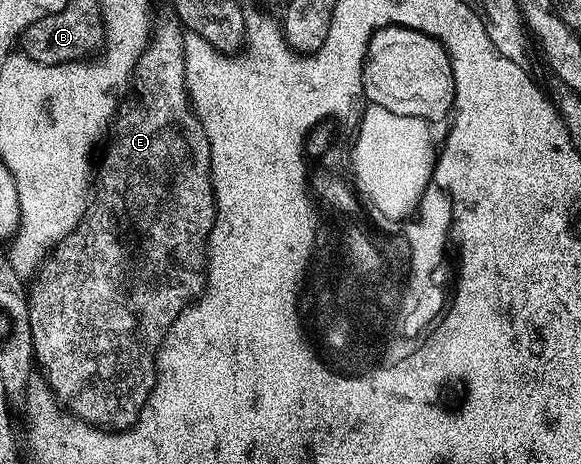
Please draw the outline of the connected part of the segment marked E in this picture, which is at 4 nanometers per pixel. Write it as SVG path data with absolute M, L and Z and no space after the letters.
M180 33L154 35L152 42L137 61L135 86L136 82L141 103L131 107L122 118L120 115L112 127L111 137L108 139L109 147L106 148L105 155L102 158L100 155L99 158L99 169L95 174L95 201L91 209L86 217L80 219L77 229L56 247L53 254L40 267L35 278L37 283L34 286L32 283L28 291L33 353L36 363L49 373L48 387L70 413L84 419L85 422L92 422L101 428L112 428L117 432L128 430L141 417L141 409L149 401L149 394L157 384L158 346L161 345L171 324L175 324L175 320L183 313L185 307L202 297L205 289L209 233L217 215L217 201L213 195L213 181L209 175L211 152L207 144L207 132L203 132L203 124L199 124L199 120L194 116L193 108L189 105L189 94L185 91L185 50Z

